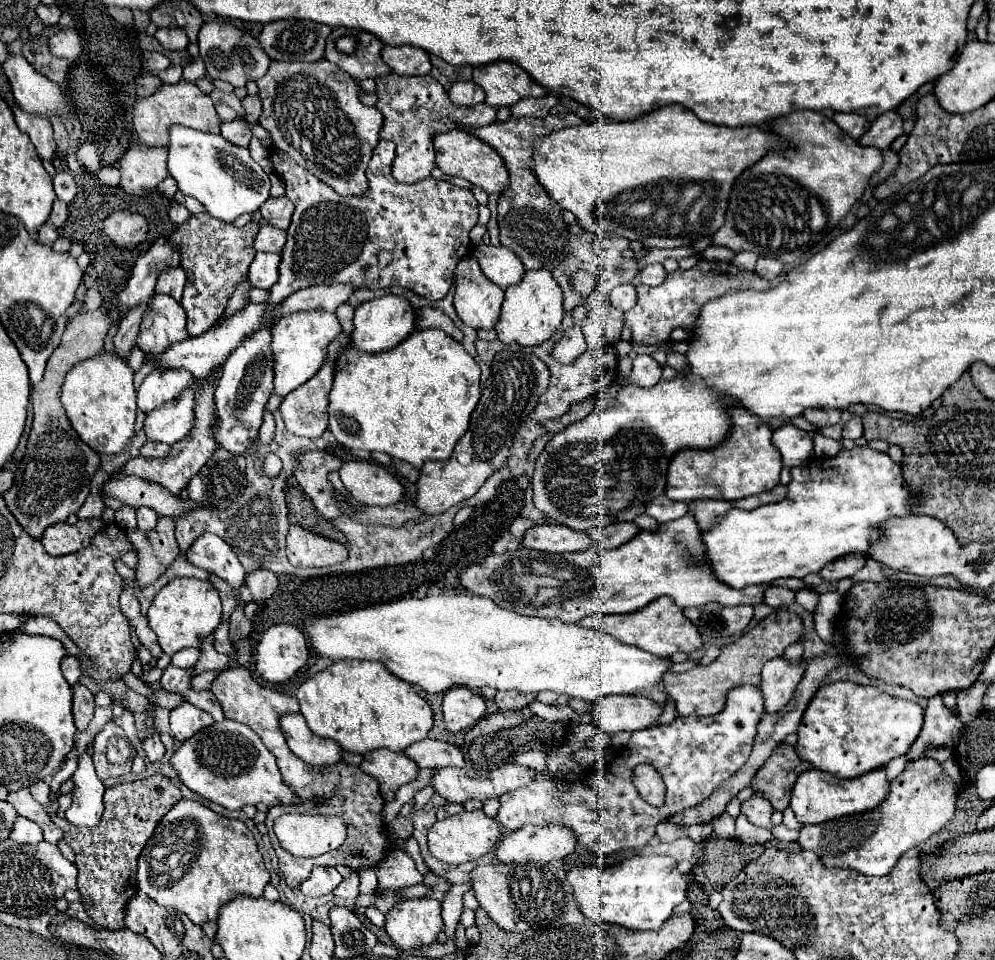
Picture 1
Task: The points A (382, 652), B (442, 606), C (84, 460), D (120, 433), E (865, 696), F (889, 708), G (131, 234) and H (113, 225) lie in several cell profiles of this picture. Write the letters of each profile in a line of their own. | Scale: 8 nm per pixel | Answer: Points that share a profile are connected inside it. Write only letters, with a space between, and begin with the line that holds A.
A B
C
D
E F
G H

